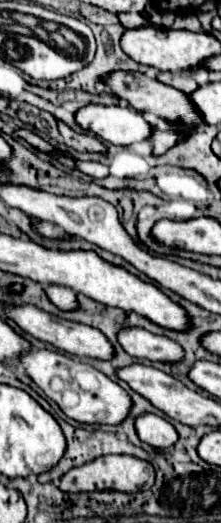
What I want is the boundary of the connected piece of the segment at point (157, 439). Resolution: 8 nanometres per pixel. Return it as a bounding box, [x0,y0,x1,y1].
[134,412,178,448]

